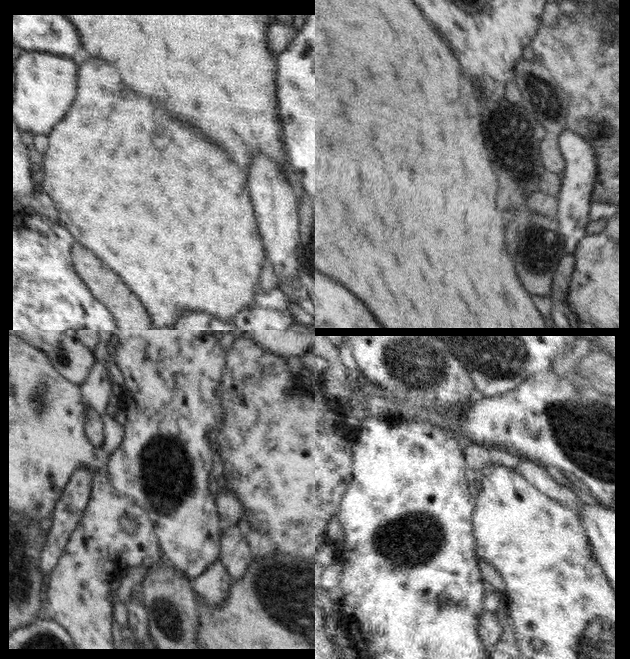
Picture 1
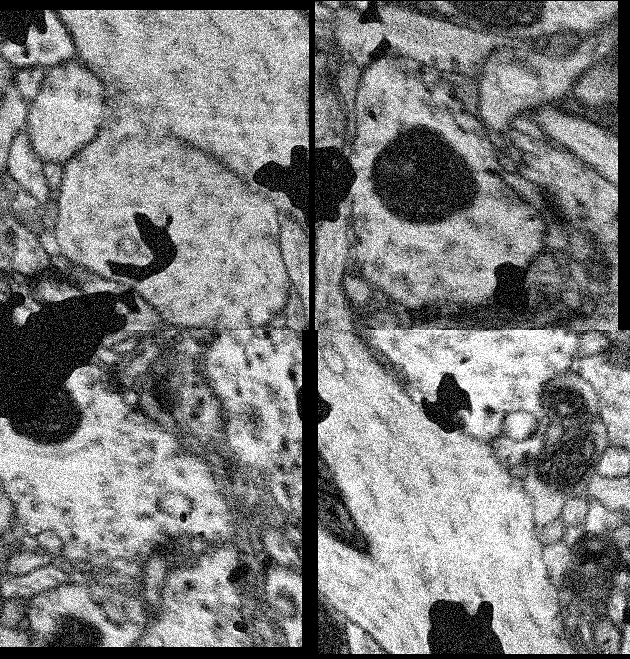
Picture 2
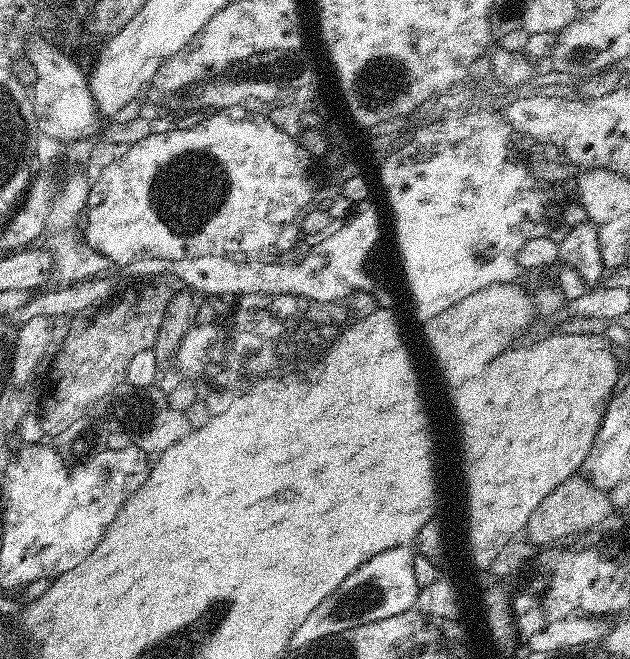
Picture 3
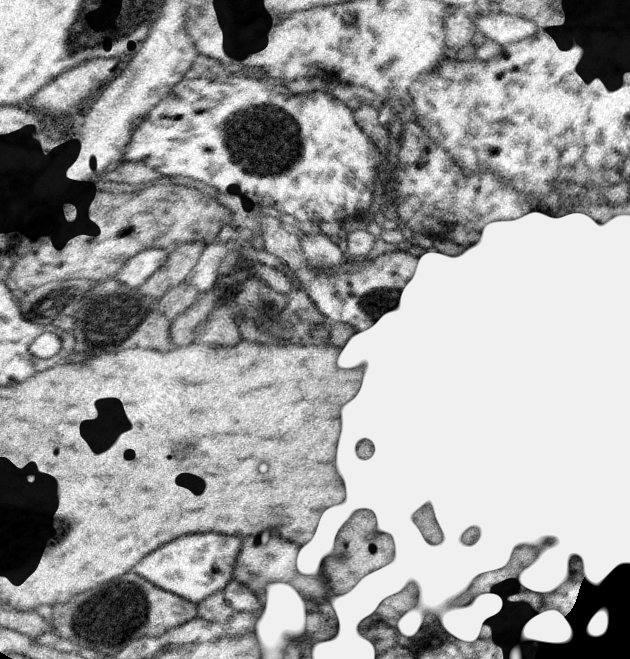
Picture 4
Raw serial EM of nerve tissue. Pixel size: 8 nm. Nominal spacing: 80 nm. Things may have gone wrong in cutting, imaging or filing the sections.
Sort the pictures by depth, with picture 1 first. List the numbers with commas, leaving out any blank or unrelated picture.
1, 4, 2, 3

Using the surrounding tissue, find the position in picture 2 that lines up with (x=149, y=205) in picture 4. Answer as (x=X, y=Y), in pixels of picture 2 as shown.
(x=326, y=110)

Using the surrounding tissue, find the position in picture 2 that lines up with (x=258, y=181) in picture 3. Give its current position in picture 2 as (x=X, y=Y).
(x=433, y=252)

